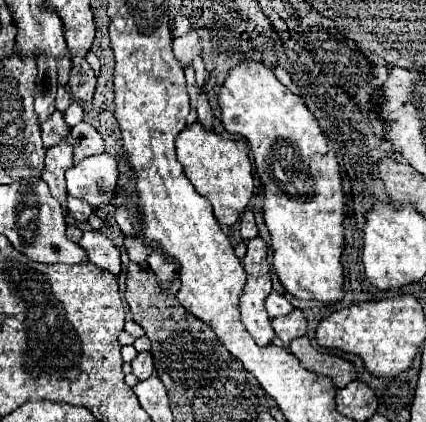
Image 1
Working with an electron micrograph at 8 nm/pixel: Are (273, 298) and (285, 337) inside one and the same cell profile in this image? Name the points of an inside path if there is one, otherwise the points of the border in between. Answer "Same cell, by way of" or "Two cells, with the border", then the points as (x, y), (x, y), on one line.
Two cells, with the border (271, 319), (274, 319), (274, 317), (281, 317), (282, 315), (288, 315), (288, 313), (292, 313), (292, 311), (295, 308)

